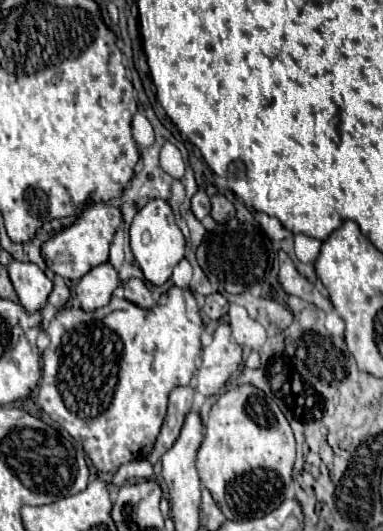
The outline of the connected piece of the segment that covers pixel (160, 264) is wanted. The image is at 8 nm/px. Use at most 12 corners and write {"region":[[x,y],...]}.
{"region":[[153,199],[131,225],[131,249],[161,287],[185,257],[167,201]]}

